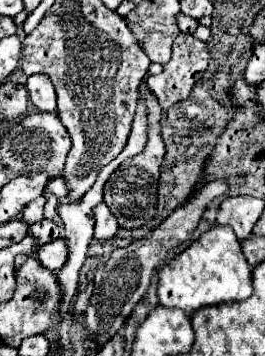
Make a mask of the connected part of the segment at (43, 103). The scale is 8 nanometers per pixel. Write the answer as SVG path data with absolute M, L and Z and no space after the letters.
M35 74L27 78L27 92L31 102L41 110L41 112L55 112L57 108L57 98L55 98L55 88L53 82L45 74Z

